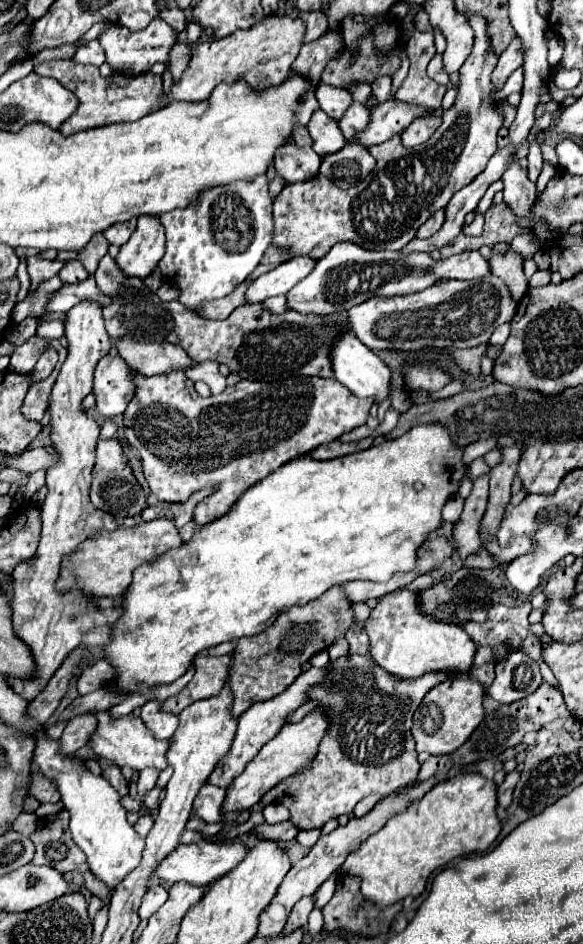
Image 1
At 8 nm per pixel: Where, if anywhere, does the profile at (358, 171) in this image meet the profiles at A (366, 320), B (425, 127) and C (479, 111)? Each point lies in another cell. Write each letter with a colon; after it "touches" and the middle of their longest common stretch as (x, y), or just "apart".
A: apart
B: apart
C: touches (358, 182)

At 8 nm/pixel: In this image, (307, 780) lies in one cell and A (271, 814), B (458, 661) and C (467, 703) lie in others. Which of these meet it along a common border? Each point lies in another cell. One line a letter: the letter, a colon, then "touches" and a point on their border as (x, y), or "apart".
A: touches (280, 805)
B: touches (408, 678)
C: touches (416, 709)

